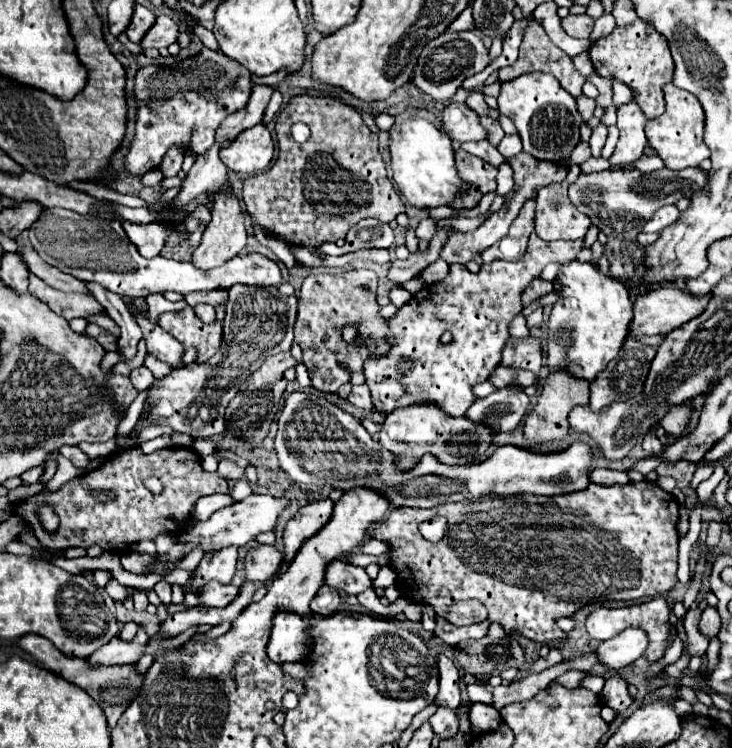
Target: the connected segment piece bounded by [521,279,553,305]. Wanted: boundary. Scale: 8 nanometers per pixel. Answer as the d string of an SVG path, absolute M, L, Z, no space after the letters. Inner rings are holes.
M535 279L535 281L521 293L523 305L529 305L529 303L533 303L535 299L539 299L539 297L551 293L551 291L553 291L553 285L551 285L551 283L545 283L545 281L541 281L541 279Z

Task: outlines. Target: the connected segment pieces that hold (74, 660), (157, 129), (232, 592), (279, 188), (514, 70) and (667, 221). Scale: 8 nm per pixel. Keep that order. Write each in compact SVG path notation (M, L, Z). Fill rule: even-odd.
M25 635L19 641L19 647L23 647L27 653L31 653L31 657L39 665L45 665L47 669L51 669L59 677L67 679L69 683L73 683L73 685L81 687L85 693L89 693L97 701L97 705L103 709L109 727L115 727L117 719L129 707L129 703L135 699L135 693L141 689L143 679L145 679L145 675L139 673L135 665L91 665L87 657L65 655L59 649L55 649L49 643L49 639L45 639L41 635Z
M203 47L197 55L181 61L181 65L173 67L173 69L159 67L153 71L153 65L141 67L135 73L137 117L135 117L135 137L131 141L129 153L123 159L125 173L131 177L139 177L139 175L151 171L153 167L159 169L169 147L179 147L179 149L195 153L195 155L205 153L209 147L215 145L215 133L217 133L219 125L223 123L223 119L241 111L247 105L247 101L251 97L251 89L253 89L251 73L241 63L227 57L223 51L213 51L207 47Z
M209 581L195 595L197 595L197 599L201 601L203 607L225 607L227 603L231 603L237 597L237 591L239 591L239 587L235 587L231 583L229 585L223 585L223 583Z
M295 95L275 117L277 125L277 143L279 143L279 157L275 165L255 177L247 177L243 181L243 203L253 219L263 225L267 231L275 233L277 237L285 239L293 245L317 247L323 241L337 241L347 235L347 231L365 217L379 219L383 223L393 221L399 213L405 211L405 203L397 195L393 183L389 181L383 157L379 153L377 135L369 131L363 123L361 115L341 103L339 99L331 97L309 97L309 95ZM293 123L305 123L311 129L311 137L305 143L297 143L291 135Z
M529 21L527 29L525 29L525 35L523 35L523 43L519 47L519 59L509 65L509 67L503 67L499 69L499 81L511 81L523 73L533 73L533 71L541 71L541 73L549 73L553 77L559 79L559 83L573 95L573 97L581 97L581 87L585 83L585 77L575 69L571 57L561 51L559 47L555 47L551 43L551 39L545 35L543 27L537 23L537 21Z
M665 205L661 209L657 209L657 213L653 215L653 219L643 227L643 231L647 233L655 233L655 231L663 231L665 227L669 227L671 223L675 223L679 219L681 211L677 209L677 205Z

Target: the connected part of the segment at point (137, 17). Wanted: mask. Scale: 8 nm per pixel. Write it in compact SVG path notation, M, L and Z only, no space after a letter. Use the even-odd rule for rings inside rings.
M135 5L133 9L133 17L131 17L131 23L127 27L127 37L133 41L133 43L139 43L141 41L141 35L145 35L145 31L155 23L155 15L153 11L149 11L147 7L143 5Z

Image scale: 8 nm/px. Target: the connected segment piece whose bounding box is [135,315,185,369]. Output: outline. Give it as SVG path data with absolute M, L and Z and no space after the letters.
M137 315L135 317L141 331L143 331L143 337L147 341L147 351L151 355L155 355L157 359L161 359L163 363L169 363L173 369L179 369L183 367L183 345L177 343L177 339L173 339L169 333L165 333L159 325L151 323L147 317L143 315Z

